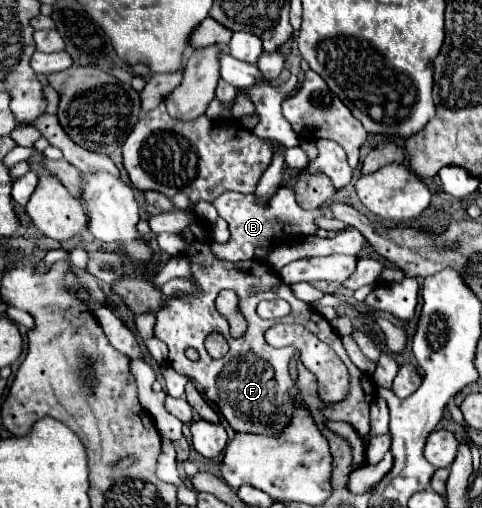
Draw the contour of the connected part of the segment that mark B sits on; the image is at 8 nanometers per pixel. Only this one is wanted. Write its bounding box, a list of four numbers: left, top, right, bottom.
[213,186,323,260]

